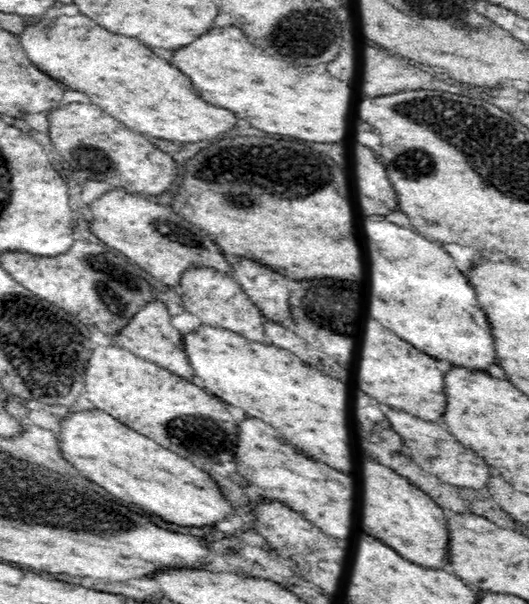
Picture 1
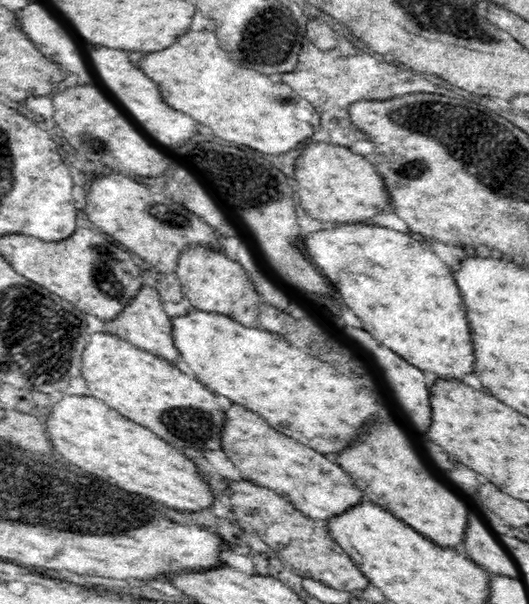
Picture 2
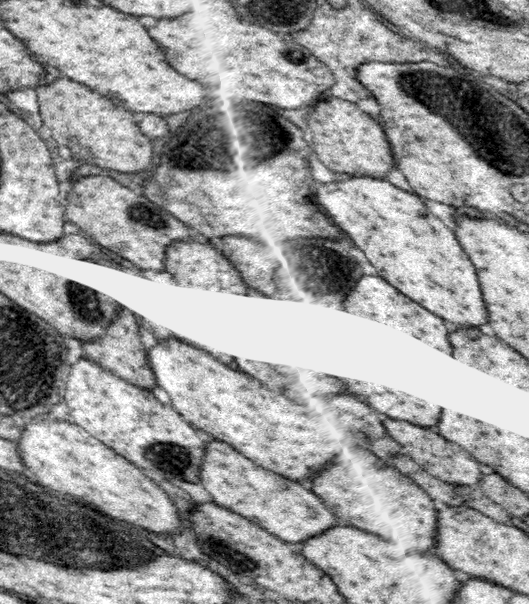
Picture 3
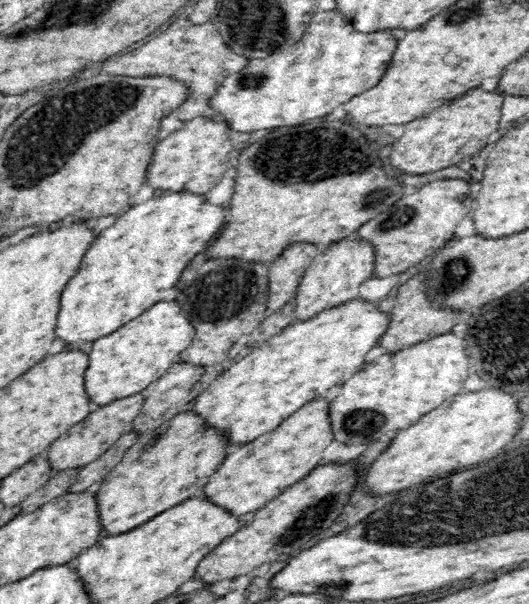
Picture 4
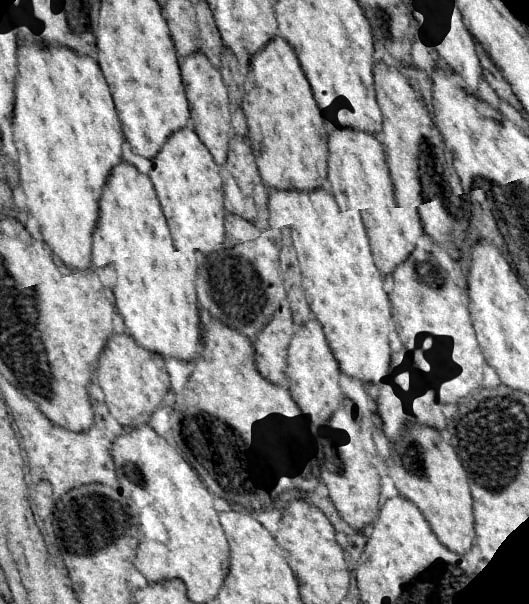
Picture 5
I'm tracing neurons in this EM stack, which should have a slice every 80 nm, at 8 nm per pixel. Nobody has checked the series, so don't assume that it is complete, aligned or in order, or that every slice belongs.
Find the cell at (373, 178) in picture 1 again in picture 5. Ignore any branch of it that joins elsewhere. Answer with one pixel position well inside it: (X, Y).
(134, 382)

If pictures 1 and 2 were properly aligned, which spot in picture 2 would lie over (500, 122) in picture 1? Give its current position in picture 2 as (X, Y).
(504, 128)

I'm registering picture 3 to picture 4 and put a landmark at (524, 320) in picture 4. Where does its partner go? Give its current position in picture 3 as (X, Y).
(4, 337)

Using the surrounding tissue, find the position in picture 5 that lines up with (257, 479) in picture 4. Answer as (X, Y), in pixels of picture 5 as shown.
(361, 162)

